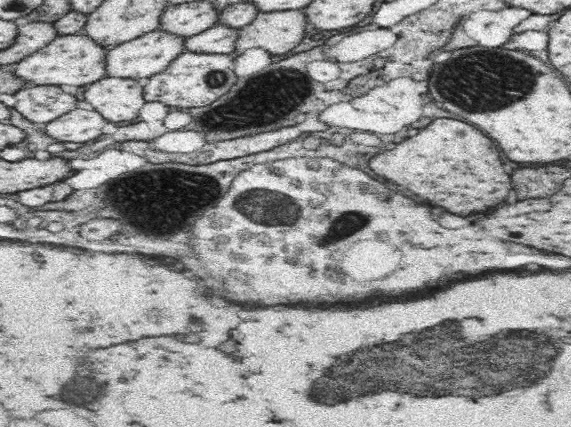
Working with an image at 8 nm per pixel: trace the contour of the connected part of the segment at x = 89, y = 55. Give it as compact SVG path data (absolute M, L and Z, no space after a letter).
M87 33L58 35L50 44L23 58L16 66L16 75L33 84L69 84L87 86L108 75L107 56L111 46Z

